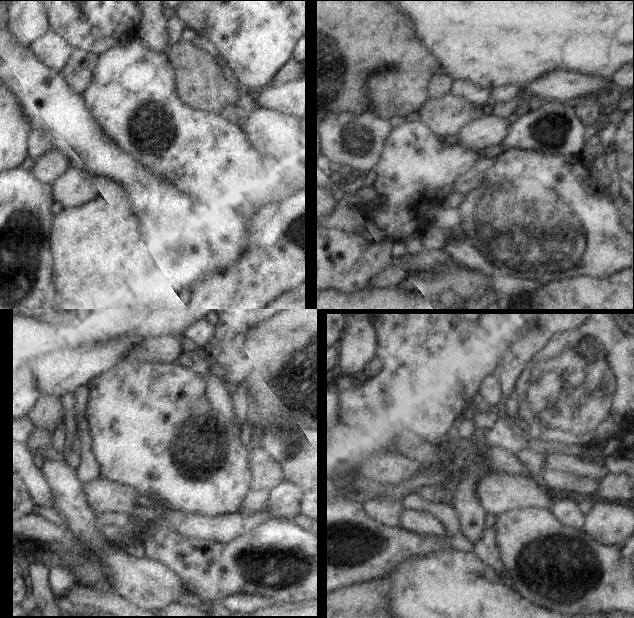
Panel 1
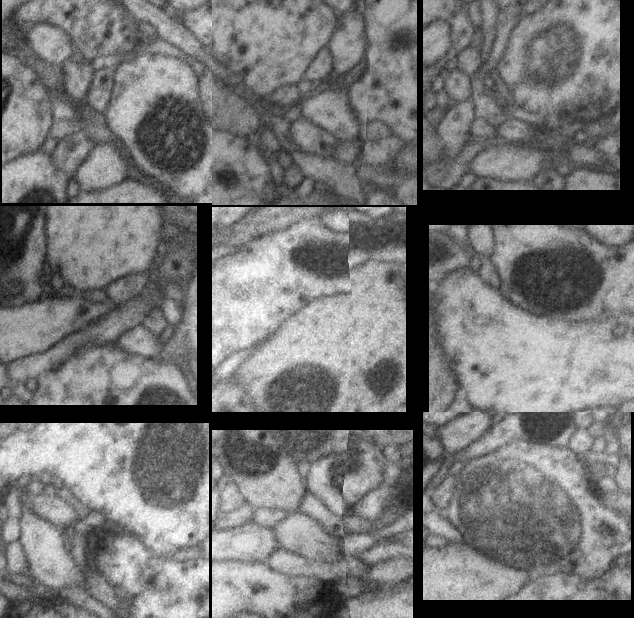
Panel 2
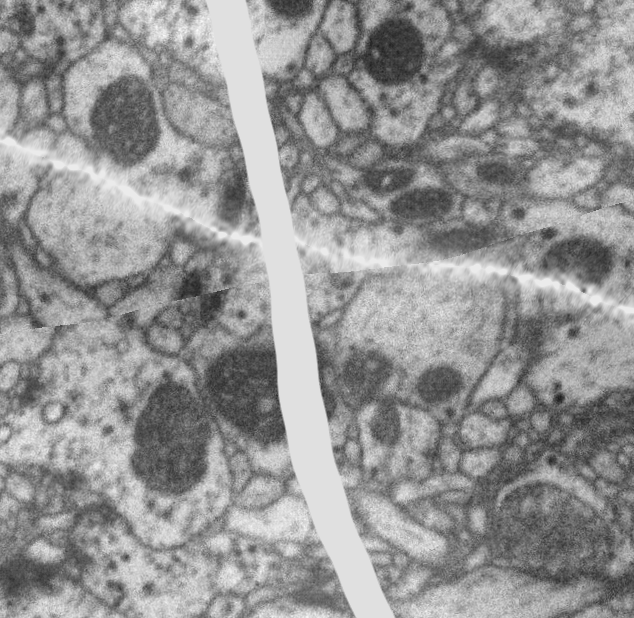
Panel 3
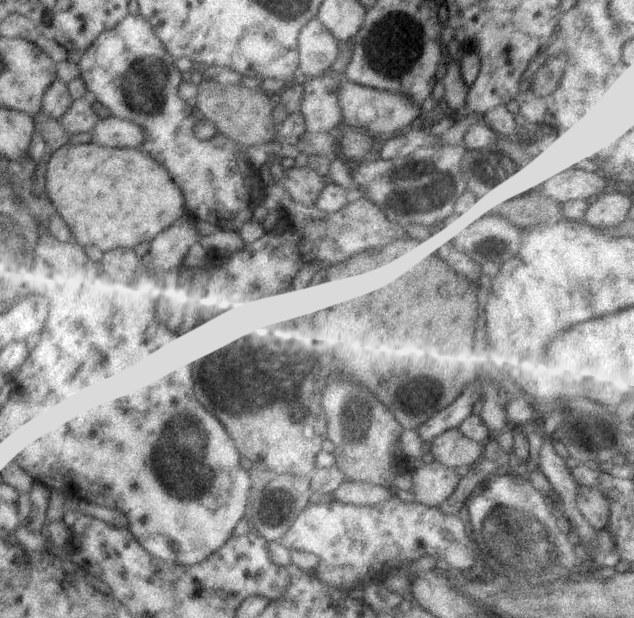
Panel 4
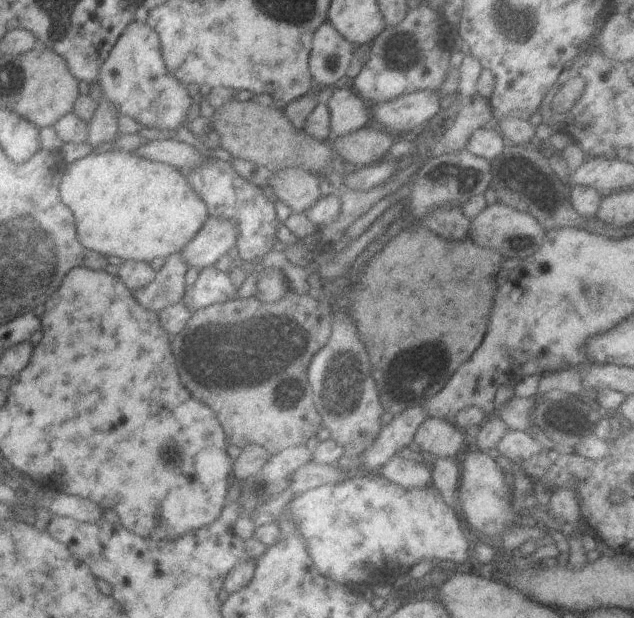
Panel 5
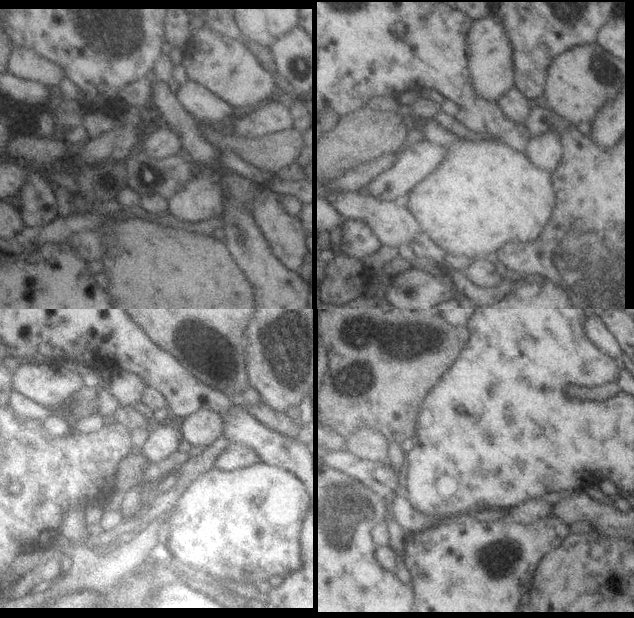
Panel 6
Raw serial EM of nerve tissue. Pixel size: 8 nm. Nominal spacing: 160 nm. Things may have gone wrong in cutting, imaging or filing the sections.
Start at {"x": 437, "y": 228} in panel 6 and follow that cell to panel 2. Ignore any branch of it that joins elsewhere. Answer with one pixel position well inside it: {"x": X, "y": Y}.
{"x": 99, "y": 233}

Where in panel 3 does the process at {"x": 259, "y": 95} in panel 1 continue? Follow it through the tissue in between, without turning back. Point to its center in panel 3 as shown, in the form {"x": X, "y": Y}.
{"x": 348, "y": 111}

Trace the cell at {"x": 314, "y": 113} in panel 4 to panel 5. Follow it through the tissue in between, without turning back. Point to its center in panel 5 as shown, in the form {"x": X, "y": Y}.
{"x": 348, "y": 114}

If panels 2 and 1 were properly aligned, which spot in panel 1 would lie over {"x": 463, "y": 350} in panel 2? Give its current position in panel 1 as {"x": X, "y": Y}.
{"x": 453, "y": 21}

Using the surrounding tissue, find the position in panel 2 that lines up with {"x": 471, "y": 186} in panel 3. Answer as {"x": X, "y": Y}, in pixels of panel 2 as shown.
{"x": 456, "y": 163}

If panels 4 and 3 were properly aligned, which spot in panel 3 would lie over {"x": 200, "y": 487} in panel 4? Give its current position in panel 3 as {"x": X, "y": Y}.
{"x": 185, "y": 477}

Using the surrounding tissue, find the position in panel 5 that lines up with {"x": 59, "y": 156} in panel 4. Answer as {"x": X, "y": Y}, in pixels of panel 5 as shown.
{"x": 75, "y": 174}

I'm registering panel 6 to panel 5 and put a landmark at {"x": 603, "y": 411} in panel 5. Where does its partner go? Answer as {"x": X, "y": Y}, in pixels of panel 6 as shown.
{"x": 26, "y": 401}

